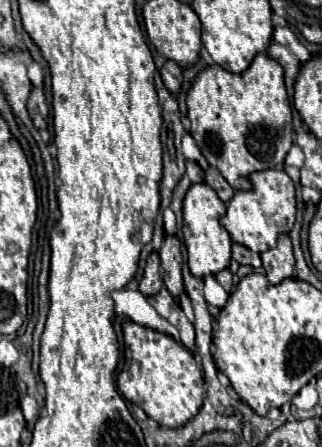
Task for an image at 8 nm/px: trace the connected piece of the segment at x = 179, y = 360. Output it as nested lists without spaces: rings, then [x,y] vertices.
[[[135,322],[123,324],[125,338],[125,364],[117,376],[117,386],[121,394],[141,406],[149,418],[153,418],[159,426],[179,428],[197,416],[205,388],[203,388],[203,372],[193,354],[171,336],[161,334],[157,330],[149,330]]]

